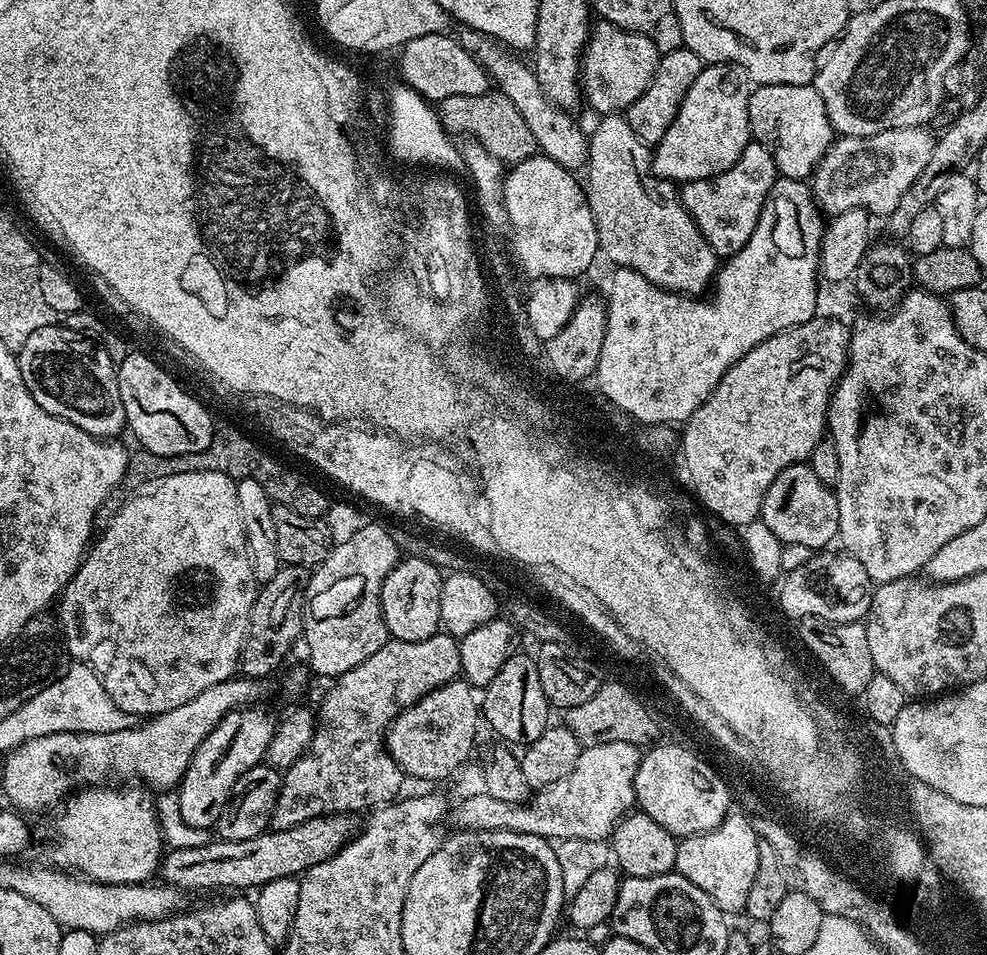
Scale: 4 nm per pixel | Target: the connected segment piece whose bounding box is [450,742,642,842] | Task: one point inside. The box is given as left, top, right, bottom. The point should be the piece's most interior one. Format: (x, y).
(598, 794)

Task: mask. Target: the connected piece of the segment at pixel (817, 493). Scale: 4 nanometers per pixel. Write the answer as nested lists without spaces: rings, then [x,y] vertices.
[[[808,462],[786,466],[786,470],[782,470],[782,474],[770,482],[770,490],[766,490],[760,507],[759,519],[770,526],[770,530],[774,530],[784,546],[797,544],[800,548],[824,550],[840,534],[836,493],[822,482],[822,478],[818,478],[818,474],[814,474],[812,465]]]

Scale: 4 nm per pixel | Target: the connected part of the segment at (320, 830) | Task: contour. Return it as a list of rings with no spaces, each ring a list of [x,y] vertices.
[[[344,814],[315,816],[290,830],[263,832],[242,842],[213,839],[197,848],[173,848],[163,857],[158,876],[163,883],[176,888],[252,888],[258,890],[266,882],[283,876],[299,877],[318,862],[326,862],[339,848],[352,839],[349,817]]]

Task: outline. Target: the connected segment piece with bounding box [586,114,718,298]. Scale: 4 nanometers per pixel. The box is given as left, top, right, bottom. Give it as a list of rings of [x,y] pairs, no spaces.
[[[604,114],[604,117],[596,124],[596,129],[591,130],[588,136],[588,161],[586,165],[586,173],[588,172],[588,184],[586,180],[586,195],[588,197],[588,205],[594,214],[594,222],[596,223],[596,233],[600,239],[599,251],[604,252],[613,260],[613,265],[621,268],[629,268],[638,274],[642,274],[642,278],[646,278],[650,282],[654,282],[659,288],[663,288],[666,292],[678,292],[693,298],[699,297],[701,294],[709,291],[710,285],[713,283],[714,277],[718,271],[718,257],[716,251],[706,242],[706,238],[698,230],[696,223],[692,221],[692,216],[686,210],[686,206],[680,201],[680,193],[677,185],[672,182],[665,183],[663,186],[661,181],[652,174],[652,158],[653,149],[649,145],[642,142],[642,138],[638,138],[638,134],[634,134],[634,130],[630,130],[627,115],[608,116],[612,114]]]

